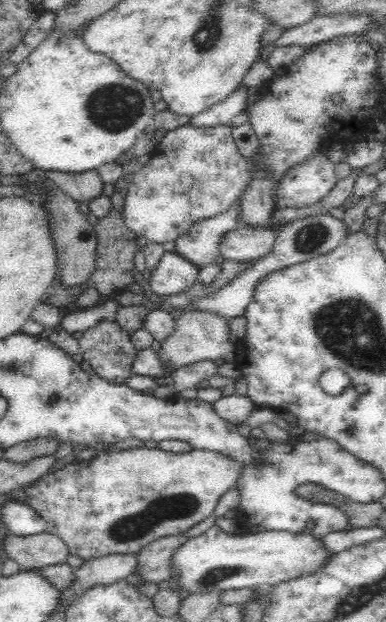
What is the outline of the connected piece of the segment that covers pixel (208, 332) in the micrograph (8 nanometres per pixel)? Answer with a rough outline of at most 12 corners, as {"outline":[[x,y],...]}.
{"outline":[[177,313],[157,357],[174,371],[220,358],[234,362],[221,314]]}

